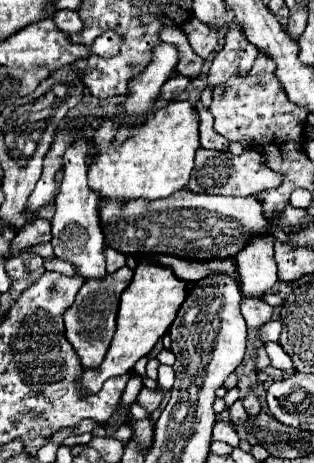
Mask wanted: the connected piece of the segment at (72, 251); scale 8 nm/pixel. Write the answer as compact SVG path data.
M80 134L74 140L74 144L70 144L70 148L64 152L64 180L56 196L56 214L52 220L52 246L58 258L72 260L82 278L102 278L106 274L106 262L102 254L104 236L98 218L100 196L86 184L88 154L88 140L84 134Z

